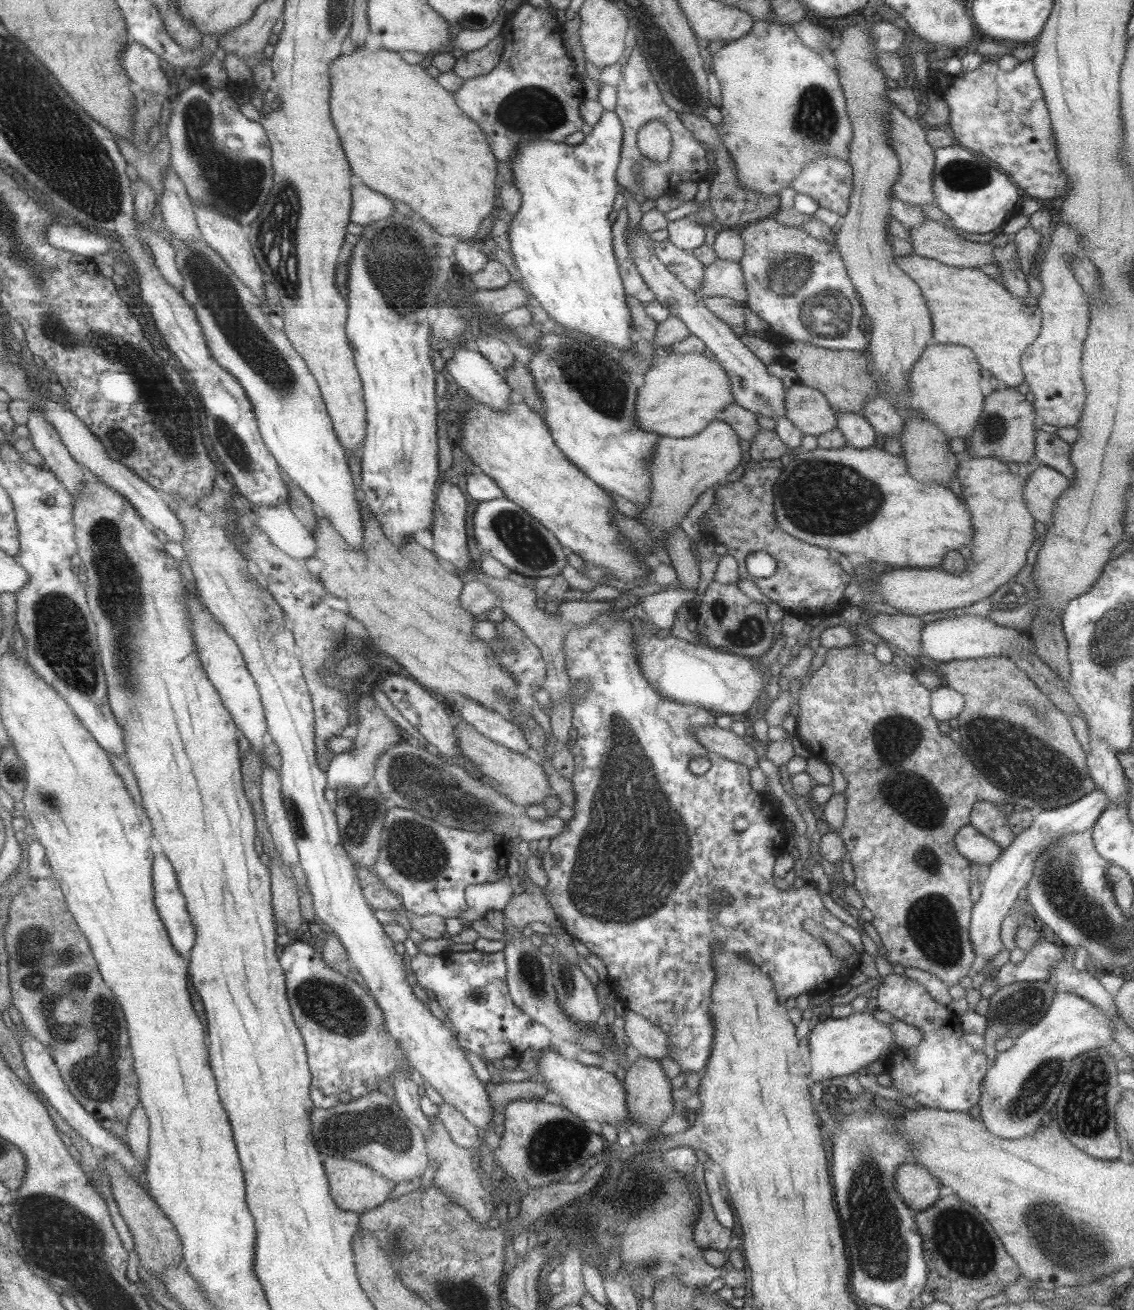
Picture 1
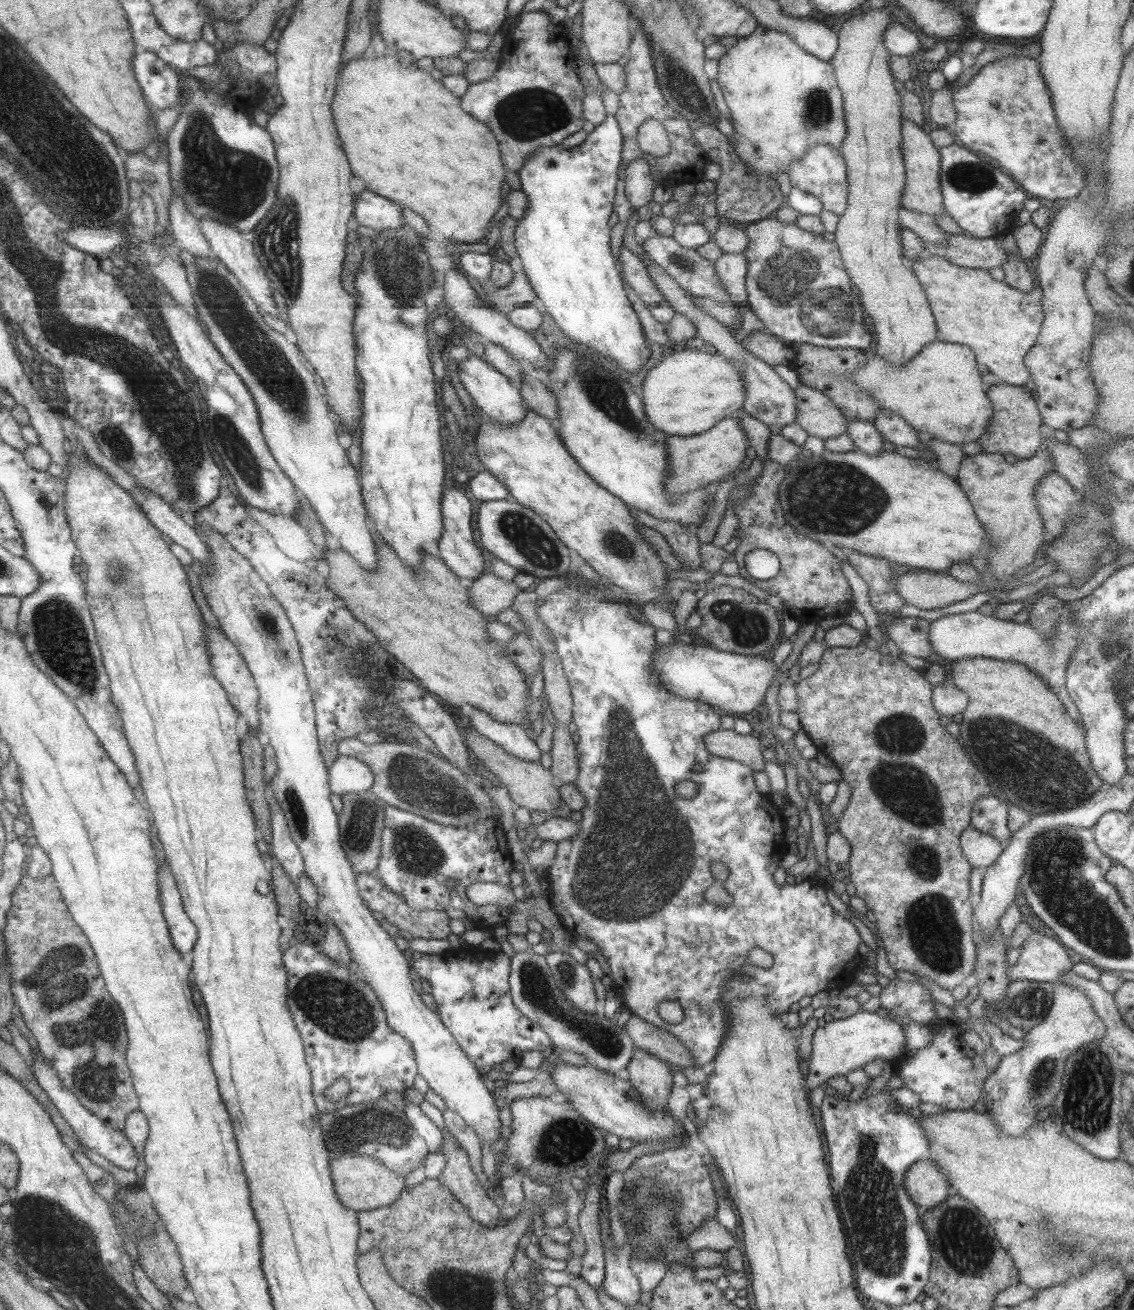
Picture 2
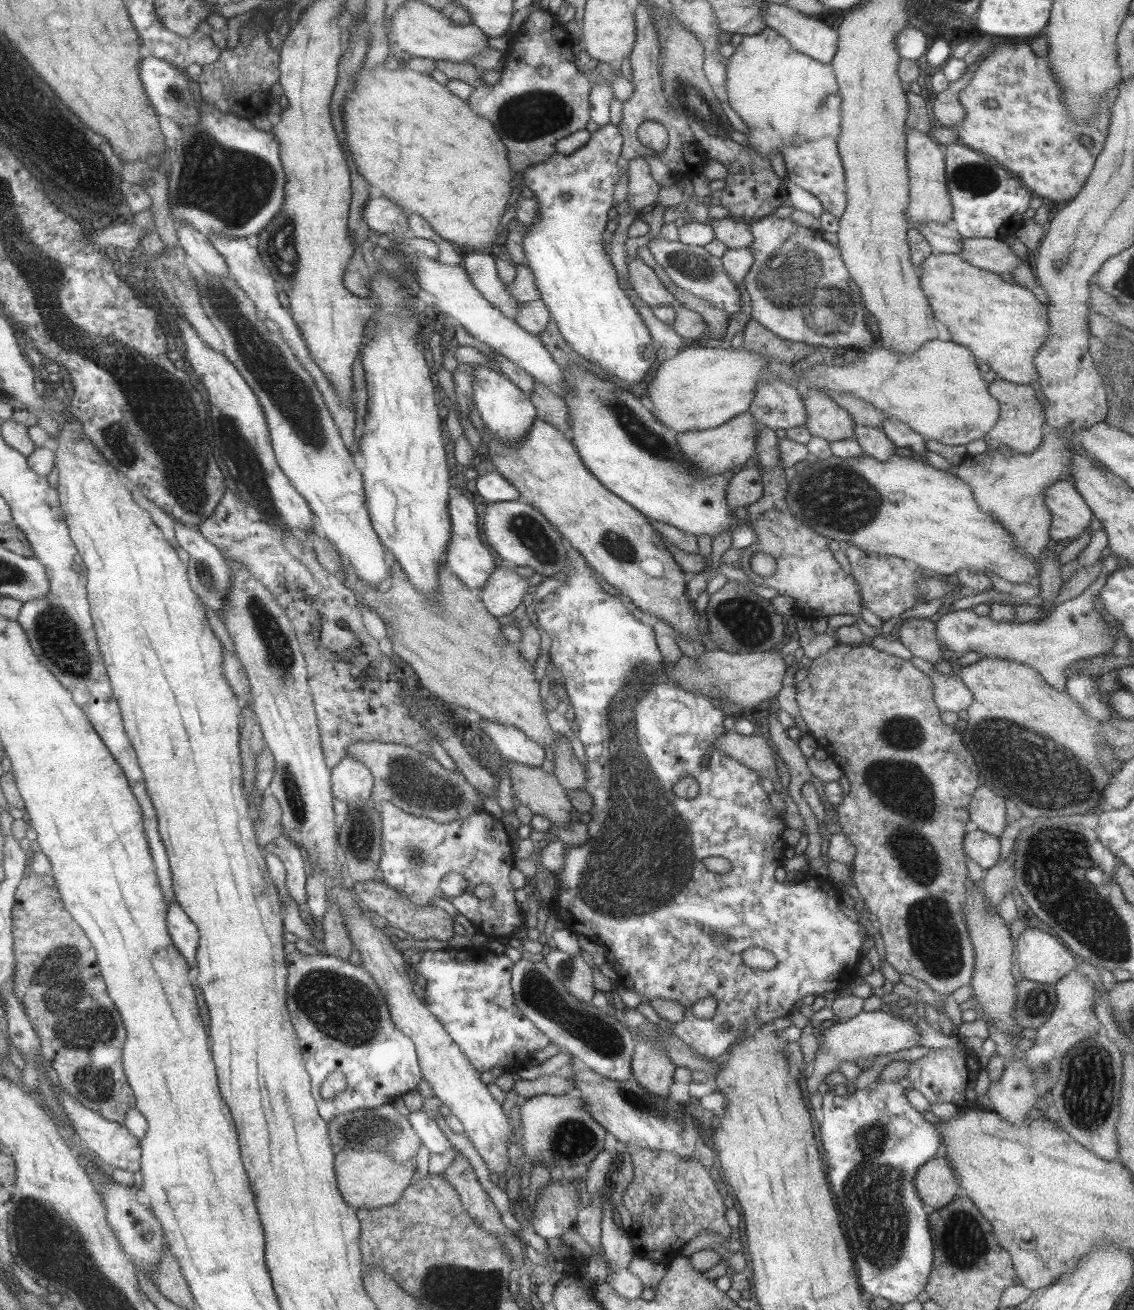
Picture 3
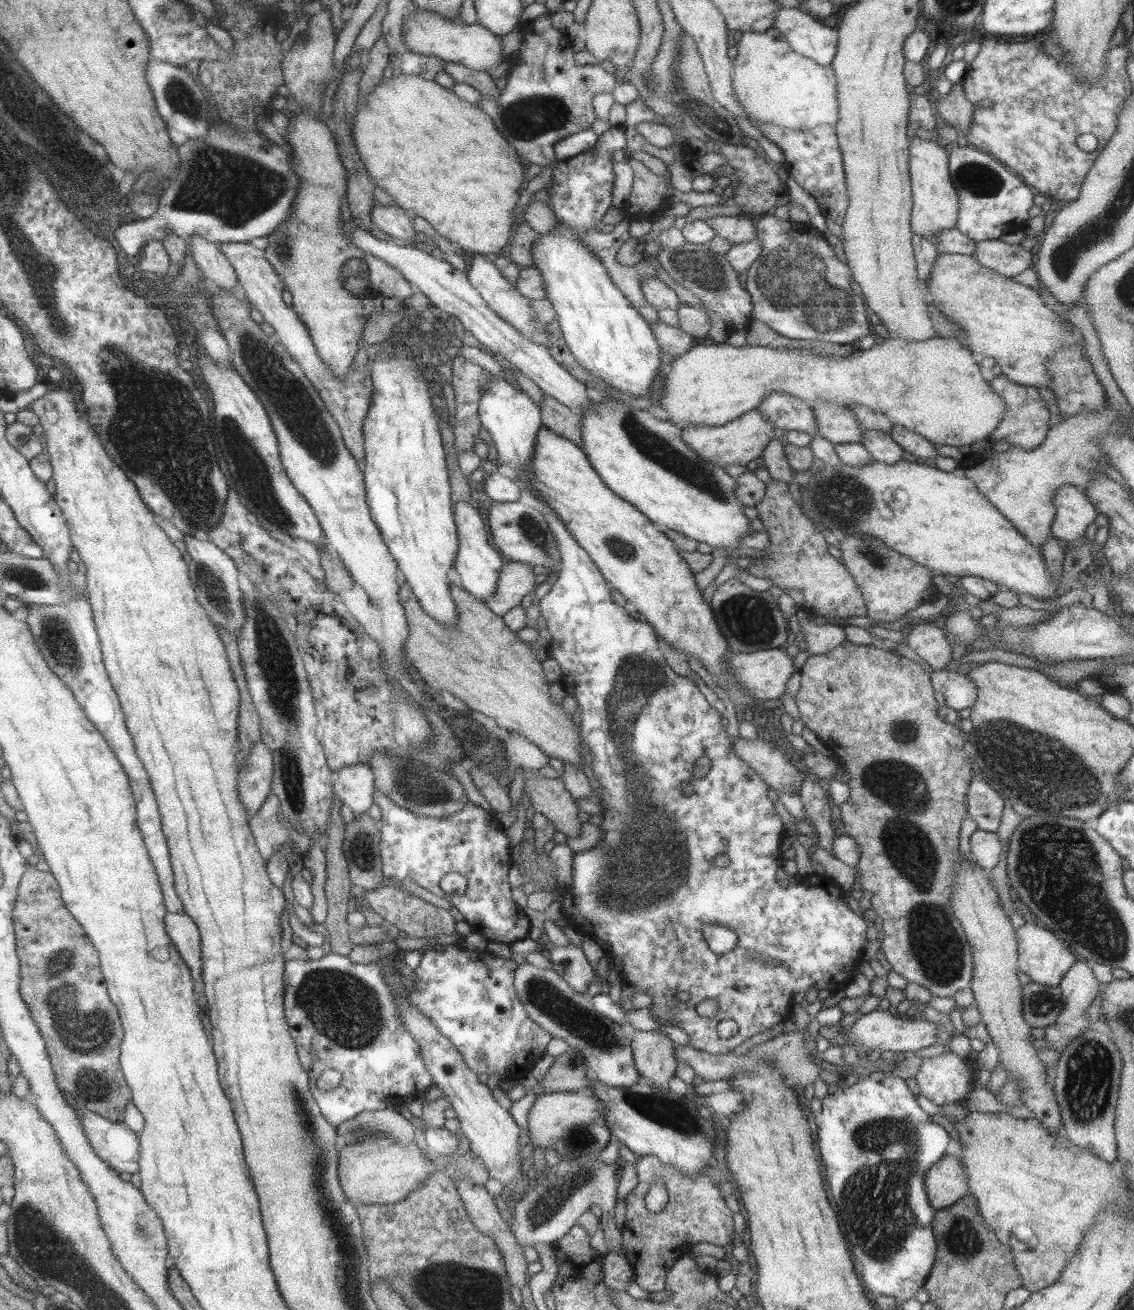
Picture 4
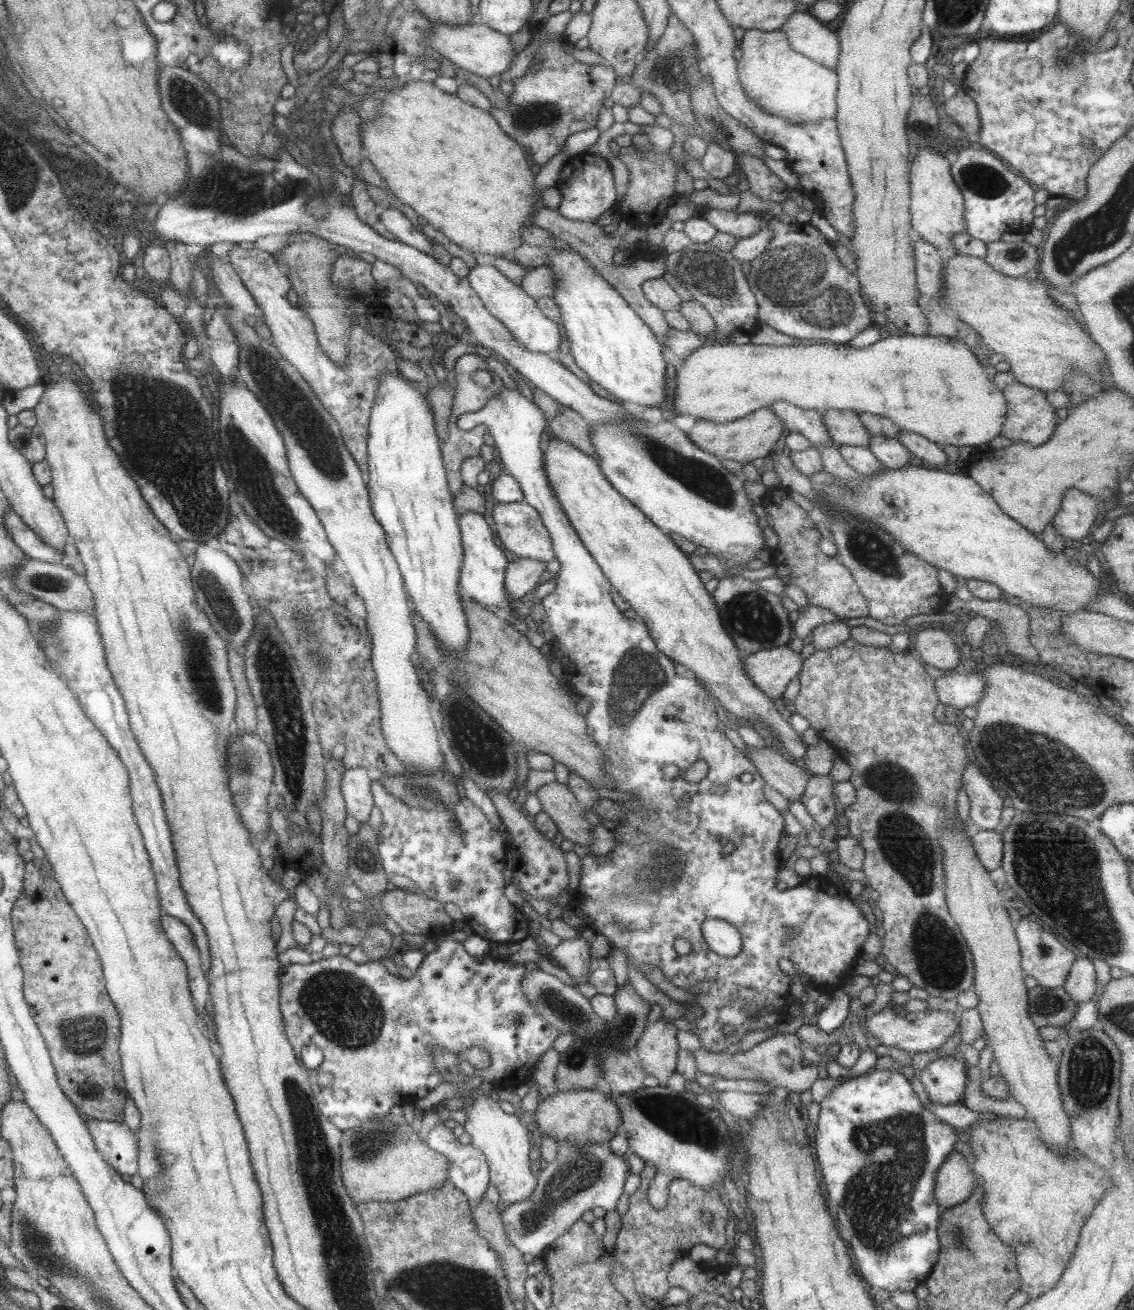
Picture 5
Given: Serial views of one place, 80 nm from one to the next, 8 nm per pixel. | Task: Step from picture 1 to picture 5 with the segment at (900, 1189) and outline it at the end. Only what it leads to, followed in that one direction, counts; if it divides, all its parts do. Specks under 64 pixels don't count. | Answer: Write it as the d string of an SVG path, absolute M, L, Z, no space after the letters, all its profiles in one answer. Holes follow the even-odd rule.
M951 1150L934 1174L933 1198L936 1204L944 1209L963 1202L975 1188L975 1179L969 1160Z

